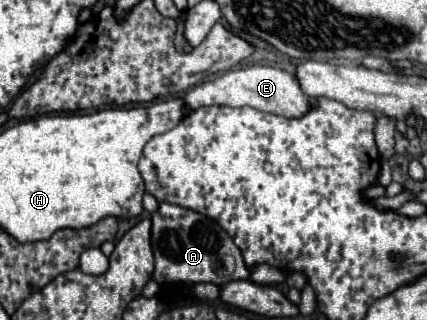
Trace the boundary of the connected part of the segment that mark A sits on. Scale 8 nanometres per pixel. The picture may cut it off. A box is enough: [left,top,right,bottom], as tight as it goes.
[151,203,249,285]

